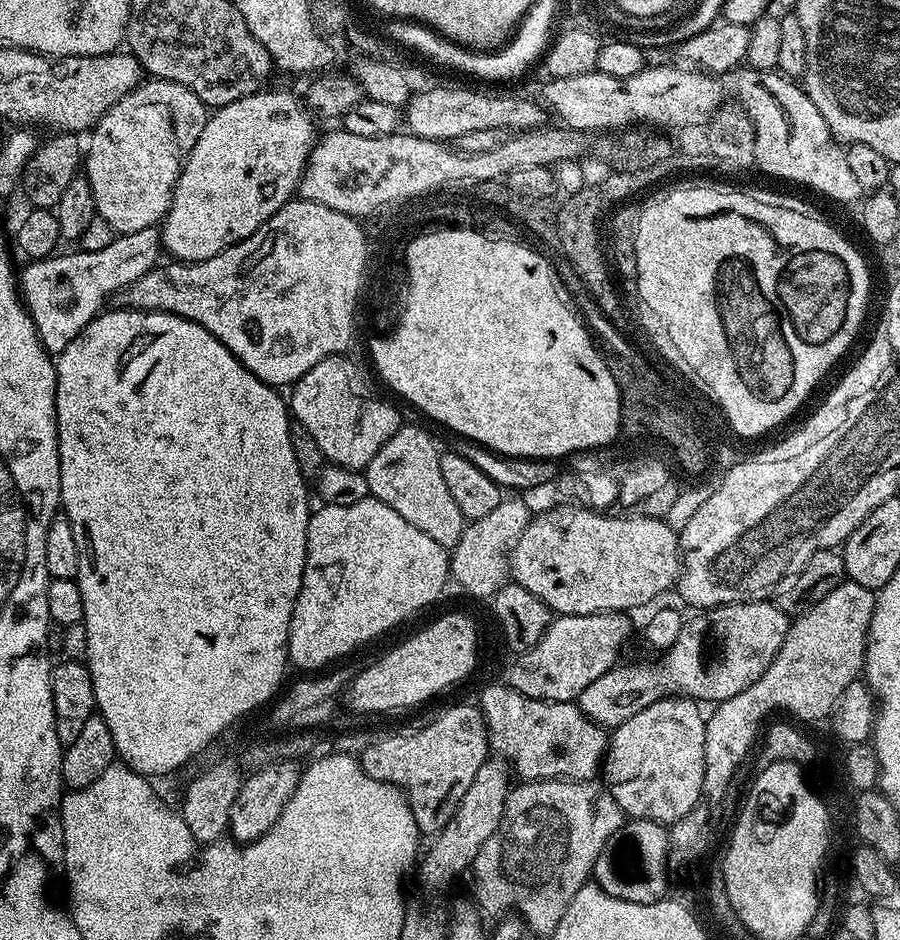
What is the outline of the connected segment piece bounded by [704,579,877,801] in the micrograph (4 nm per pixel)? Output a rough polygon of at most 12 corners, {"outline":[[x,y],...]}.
{"outline":[[845,579],[704,721],[720,800],[767,712],[831,717],[864,670],[877,593]]}

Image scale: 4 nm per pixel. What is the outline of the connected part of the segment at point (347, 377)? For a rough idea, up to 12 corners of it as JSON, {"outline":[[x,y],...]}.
{"outline":[[348,354],[291,385],[325,461],[363,470],[401,428]]}

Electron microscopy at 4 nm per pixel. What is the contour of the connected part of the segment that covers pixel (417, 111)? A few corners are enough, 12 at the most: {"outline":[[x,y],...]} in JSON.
{"outline":[[428,88],[402,108],[418,138],[539,129],[539,99]]}

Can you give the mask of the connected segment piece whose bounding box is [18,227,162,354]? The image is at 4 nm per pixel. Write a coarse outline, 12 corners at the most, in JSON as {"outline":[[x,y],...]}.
{"outline":[[159,227],[25,263],[24,307],[52,354],[156,267]]}

